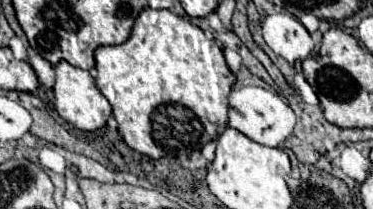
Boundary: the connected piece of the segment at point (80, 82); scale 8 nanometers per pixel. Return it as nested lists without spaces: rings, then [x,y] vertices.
[[[61,61],[57,63],[55,67],[55,73],[57,73],[57,79],[55,79],[55,87],[53,87],[53,93],[55,93],[55,109],[57,113],[73,127],[81,129],[81,131],[95,131],[95,129],[101,129],[107,119],[111,117],[111,105],[109,101],[105,99],[105,95],[97,89],[95,85],[95,79],[91,77],[89,71],[83,71],[79,67],[73,67],[69,65],[67,61]]]

